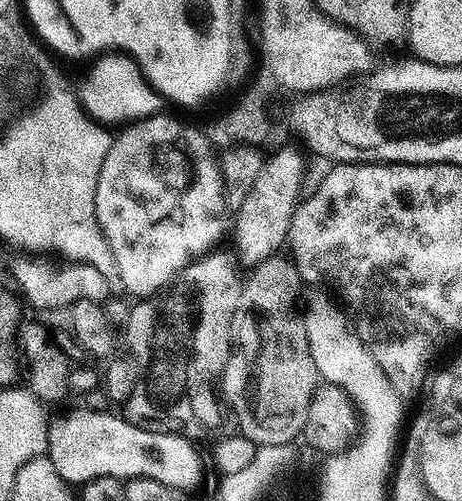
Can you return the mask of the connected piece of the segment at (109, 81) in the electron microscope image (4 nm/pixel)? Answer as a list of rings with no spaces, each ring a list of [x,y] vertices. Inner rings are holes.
[[[108,52],[95,59],[82,88],[78,90],[83,110],[106,126],[126,124],[163,111],[164,99],[142,74],[137,62],[121,52]],[[146,96],[150,98],[147,104]]]

